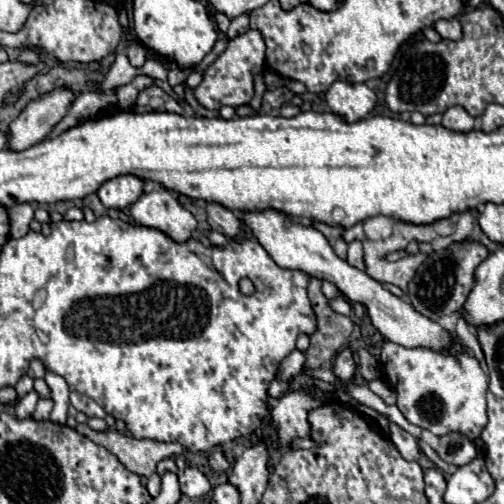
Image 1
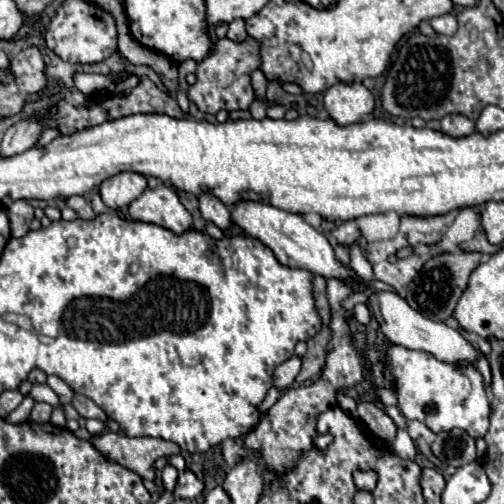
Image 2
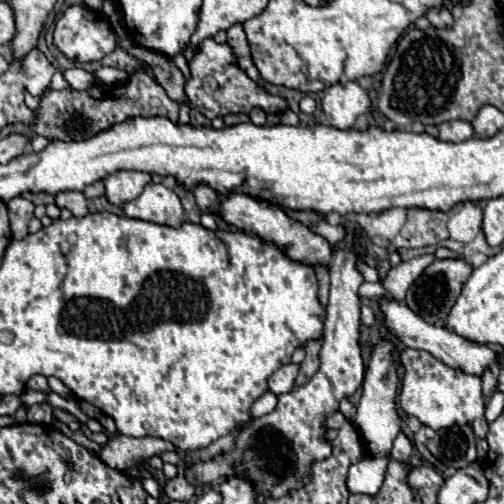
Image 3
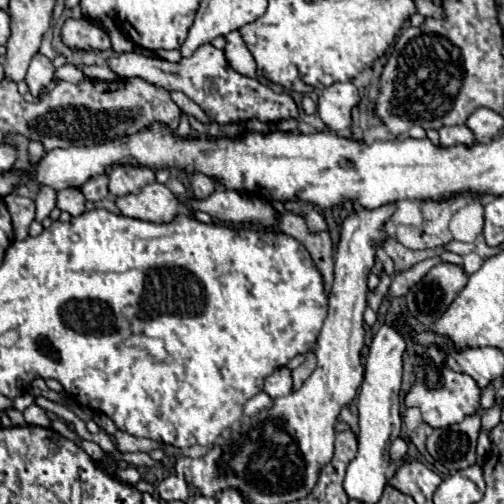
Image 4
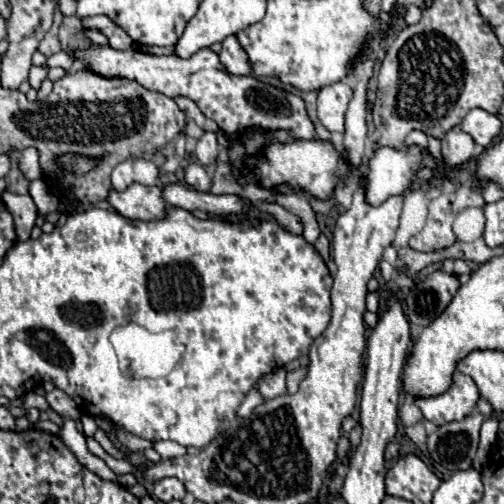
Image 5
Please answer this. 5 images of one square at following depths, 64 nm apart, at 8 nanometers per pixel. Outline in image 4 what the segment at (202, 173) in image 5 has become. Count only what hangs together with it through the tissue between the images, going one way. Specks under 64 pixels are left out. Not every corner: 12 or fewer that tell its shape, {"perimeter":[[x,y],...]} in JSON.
{"perimeter":[[192,174],[190,186],[196,200],[208,198],[216,190],[214,180]]}

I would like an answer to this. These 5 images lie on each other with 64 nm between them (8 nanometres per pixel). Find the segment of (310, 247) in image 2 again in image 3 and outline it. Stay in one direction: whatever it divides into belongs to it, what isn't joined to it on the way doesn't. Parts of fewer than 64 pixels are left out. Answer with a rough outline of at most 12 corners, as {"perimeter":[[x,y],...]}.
{"perimeter":[[220,196],[224,222],[306,266],[330,266],[332,246],[282,208]]}

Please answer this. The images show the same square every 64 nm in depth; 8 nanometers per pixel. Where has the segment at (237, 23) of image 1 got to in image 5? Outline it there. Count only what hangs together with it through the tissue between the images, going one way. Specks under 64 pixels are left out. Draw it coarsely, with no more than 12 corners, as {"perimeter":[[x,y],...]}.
{"perimeter":[[232,34],[222,42],[220,62],[232,74],[252,76],[248,54]]}

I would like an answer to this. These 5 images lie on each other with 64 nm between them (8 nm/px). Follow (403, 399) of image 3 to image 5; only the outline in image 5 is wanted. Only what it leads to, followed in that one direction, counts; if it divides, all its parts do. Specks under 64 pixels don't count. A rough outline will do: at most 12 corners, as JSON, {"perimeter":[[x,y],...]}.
{"perimeter":[[454,372],[444,394],[414,398],[436,426],[462,420],[476,410],[478,386]]}

